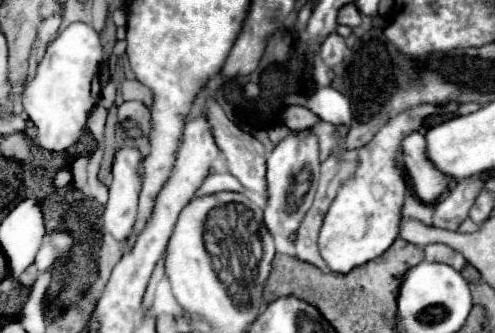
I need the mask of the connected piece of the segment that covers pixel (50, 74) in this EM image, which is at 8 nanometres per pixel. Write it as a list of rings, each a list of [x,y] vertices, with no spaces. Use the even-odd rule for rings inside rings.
[[[73,22],[73,24],[65,26],[63,30],[59,30],[57,38],[49,44],[43,60],[37,66],[33,80],[27,82],[27,86],[23,90],[23,110],[27,112],[29,120],[37,128],[37,142],[41,148],[51,150],[51,152],[63,152],[81,138],[89,112],[93,110],[93,106],[97,104],[99,94],[101,94],[101,84],[99,84],[101,58],[103,58],[101,40],[99,40],[97,32],[85,22]]]

